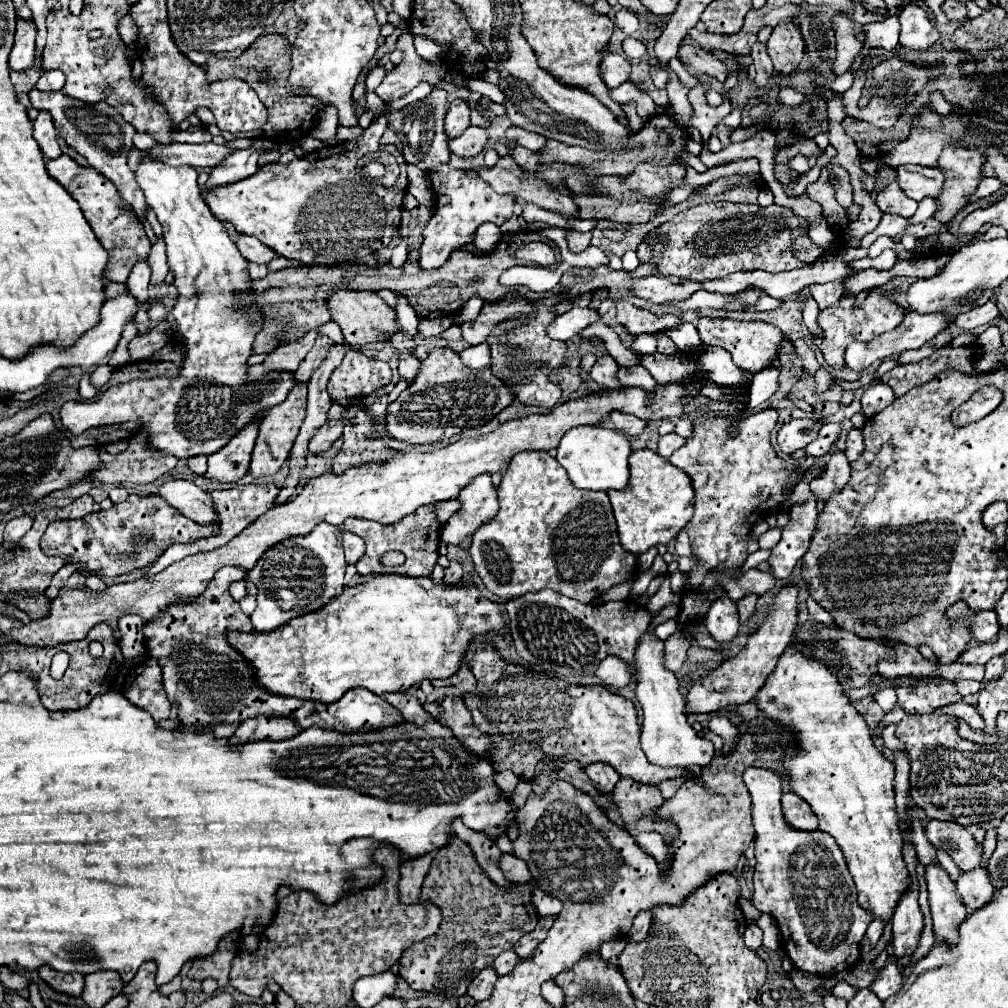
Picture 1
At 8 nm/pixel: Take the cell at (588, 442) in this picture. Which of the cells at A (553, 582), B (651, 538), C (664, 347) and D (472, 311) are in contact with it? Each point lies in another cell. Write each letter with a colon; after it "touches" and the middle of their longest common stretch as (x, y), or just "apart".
A: touches (571, 480)
B: touches (628, 477)
C: apart
D: apart

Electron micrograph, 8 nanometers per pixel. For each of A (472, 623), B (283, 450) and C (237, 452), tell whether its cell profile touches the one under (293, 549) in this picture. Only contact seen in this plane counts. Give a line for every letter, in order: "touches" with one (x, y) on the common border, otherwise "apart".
A: touches (300, 615)
B: apart
C: apart

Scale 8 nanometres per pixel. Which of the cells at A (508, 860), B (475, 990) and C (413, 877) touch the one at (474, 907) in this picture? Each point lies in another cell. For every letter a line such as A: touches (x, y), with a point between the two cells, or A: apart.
A: touches (523, 883)
B: touches (475, 976)
C: touches (425, 876)

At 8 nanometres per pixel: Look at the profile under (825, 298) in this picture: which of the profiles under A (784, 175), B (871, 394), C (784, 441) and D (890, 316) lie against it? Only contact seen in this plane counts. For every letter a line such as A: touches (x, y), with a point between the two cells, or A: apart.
A: apart
B: apart
C: apart
D: touches (834, 303)

